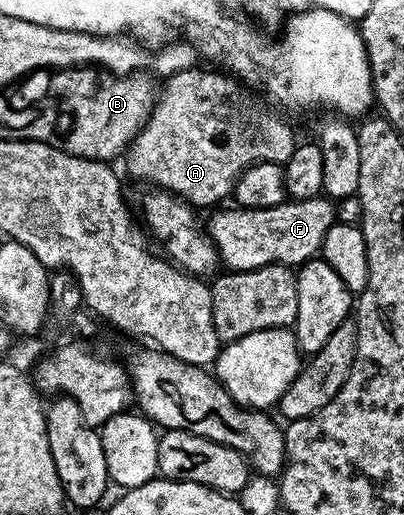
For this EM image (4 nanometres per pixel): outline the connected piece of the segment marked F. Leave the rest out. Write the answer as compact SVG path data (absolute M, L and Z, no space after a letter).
M328 197L289 199L274 207L238 207L214 210L207 234L217 249L218 260L229 271L250 271L263 265L283 263L296 268L320 252L323 237L335 221L335 203Z

